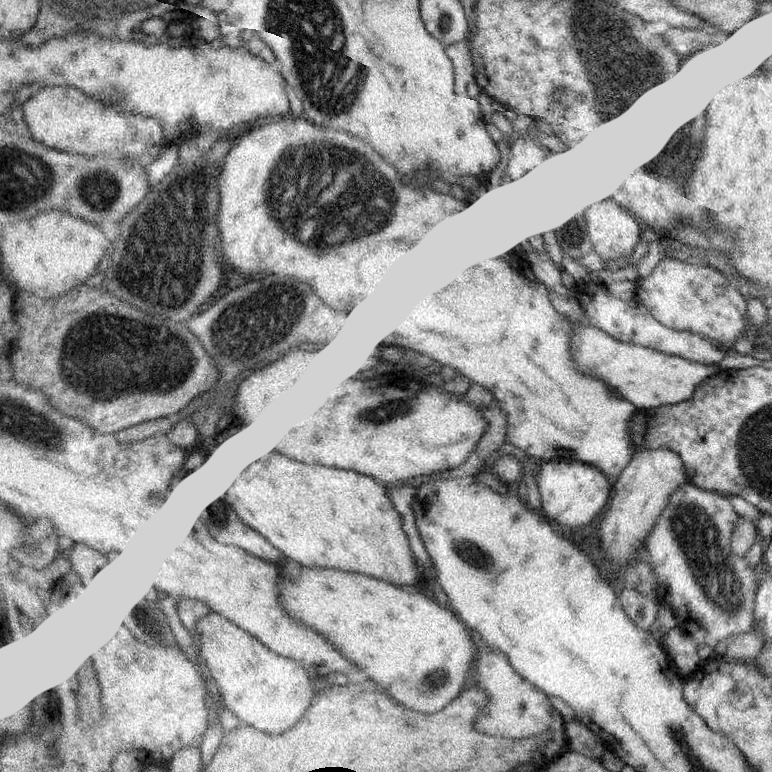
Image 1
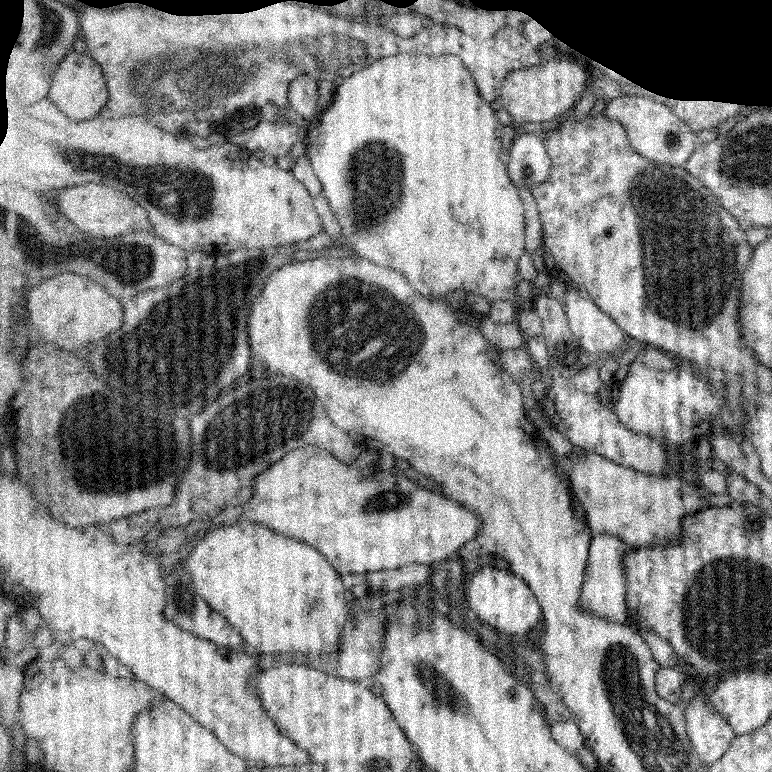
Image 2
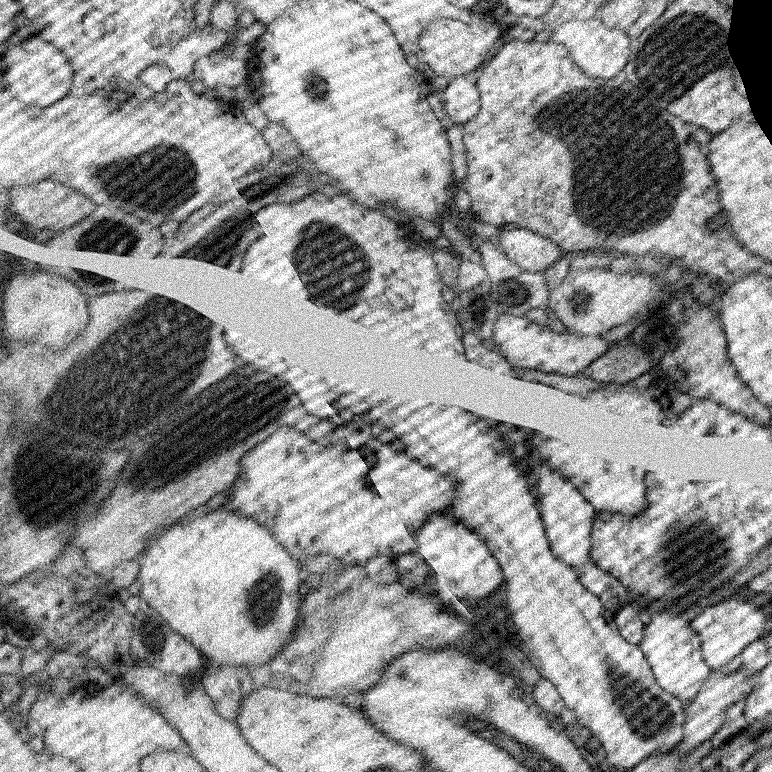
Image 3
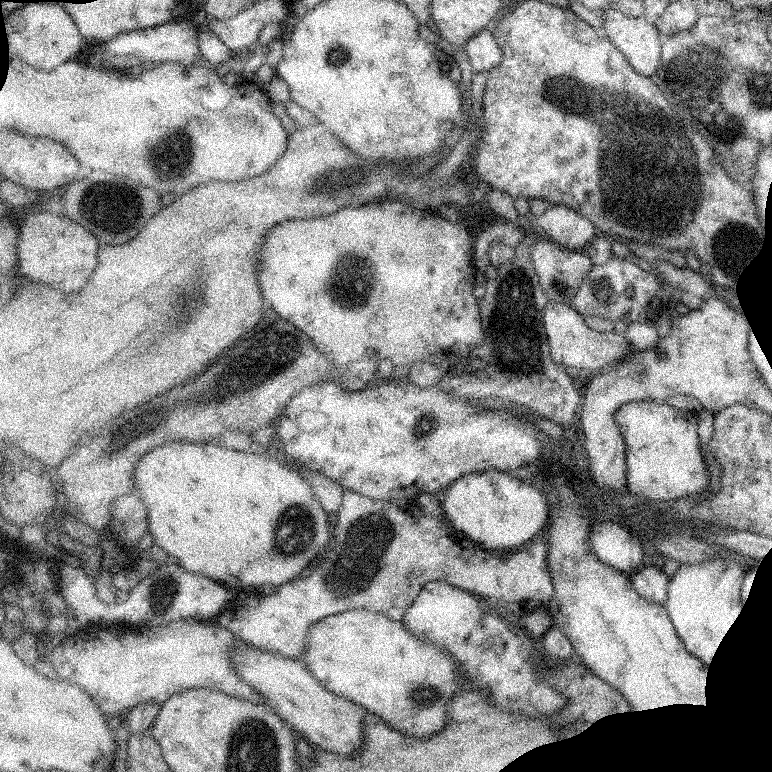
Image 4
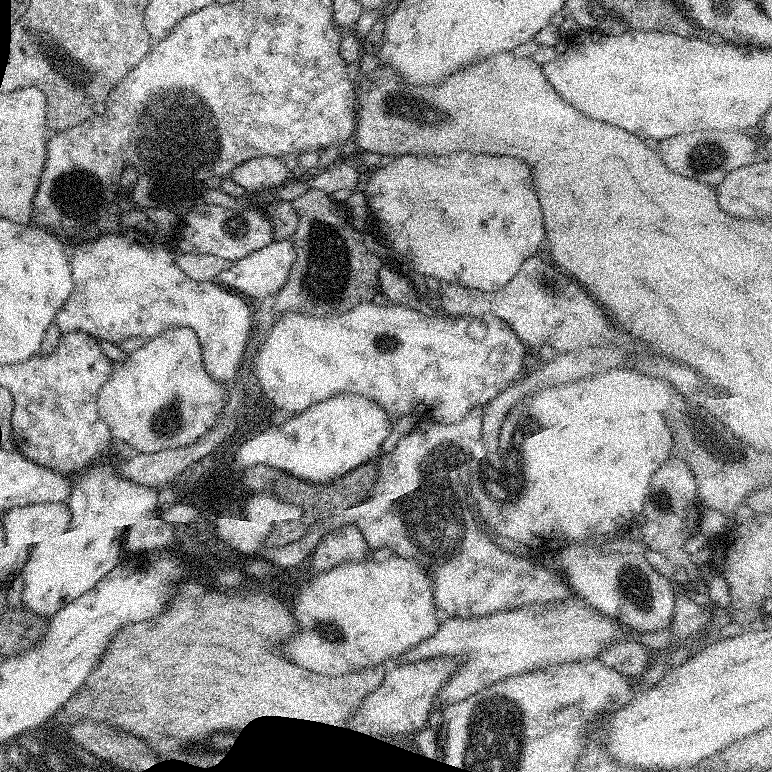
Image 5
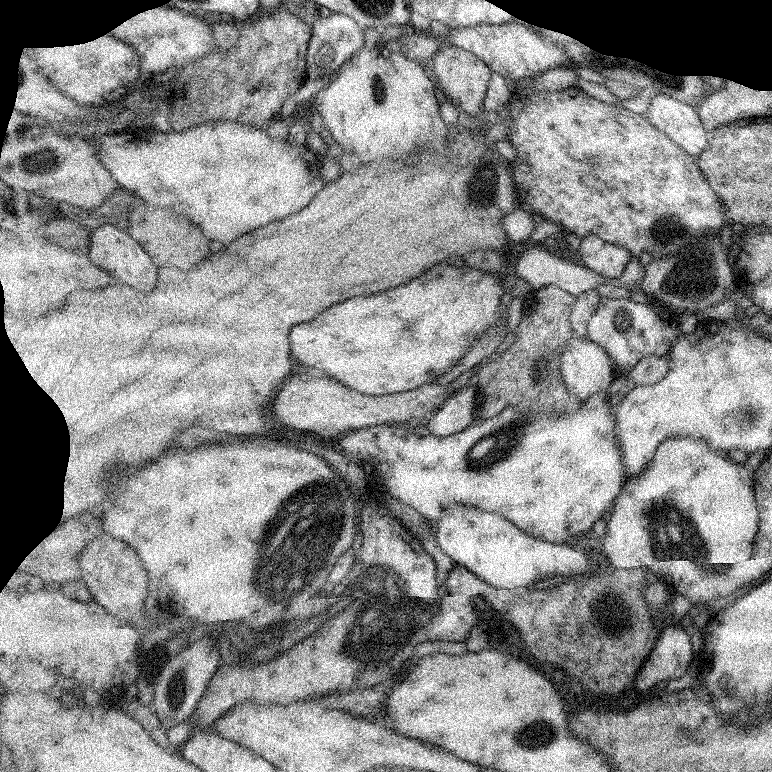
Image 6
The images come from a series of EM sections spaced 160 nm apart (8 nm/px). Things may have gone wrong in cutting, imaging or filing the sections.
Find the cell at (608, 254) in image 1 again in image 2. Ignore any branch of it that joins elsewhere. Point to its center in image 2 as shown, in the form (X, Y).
(599, 334)

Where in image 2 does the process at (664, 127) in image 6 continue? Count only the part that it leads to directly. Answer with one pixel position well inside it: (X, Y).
(655, 129)

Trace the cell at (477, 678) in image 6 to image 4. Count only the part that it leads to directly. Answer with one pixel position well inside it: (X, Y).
(366, 657)

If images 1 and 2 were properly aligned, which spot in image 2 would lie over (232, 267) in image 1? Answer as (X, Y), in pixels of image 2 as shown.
(238, 368)

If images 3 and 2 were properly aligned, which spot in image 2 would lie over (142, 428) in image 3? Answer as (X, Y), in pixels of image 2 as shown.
(183, 414)

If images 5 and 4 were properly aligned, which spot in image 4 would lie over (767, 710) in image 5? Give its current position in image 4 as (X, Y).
(30, 746)

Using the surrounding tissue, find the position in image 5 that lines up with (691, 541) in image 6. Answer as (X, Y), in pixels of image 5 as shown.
(154, 414)

